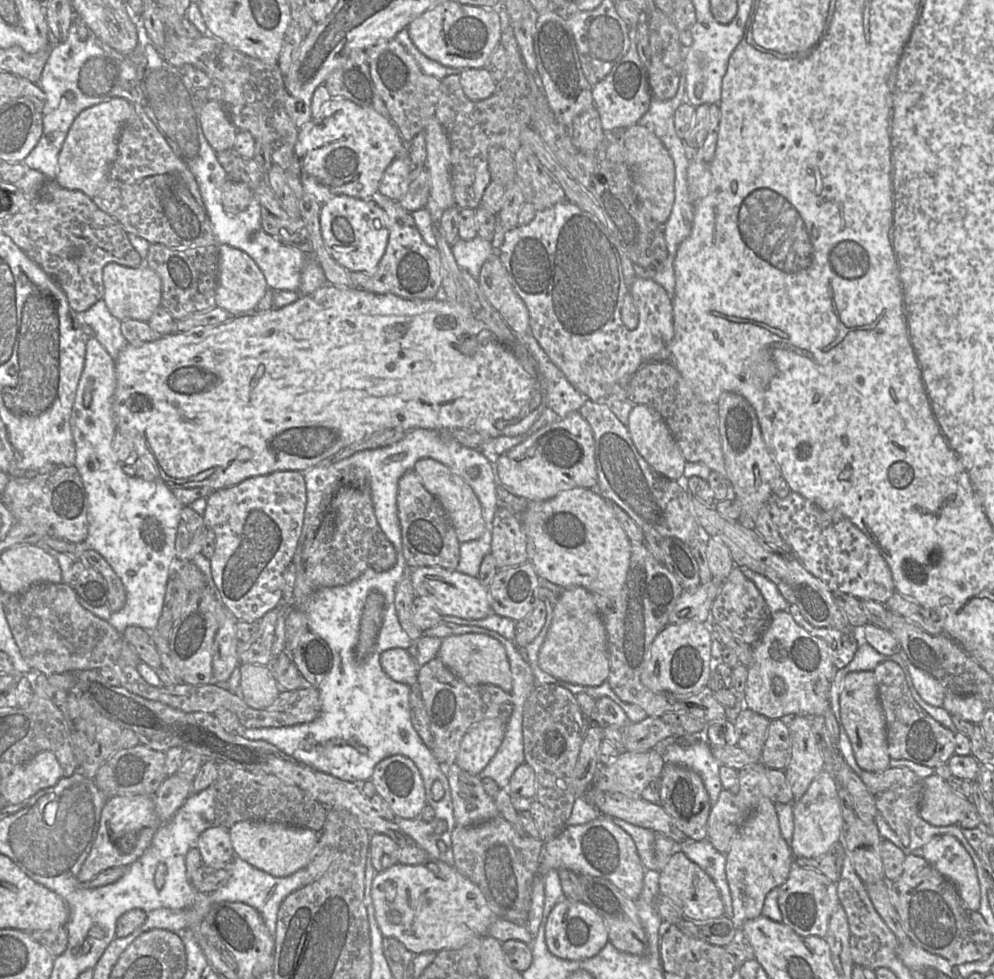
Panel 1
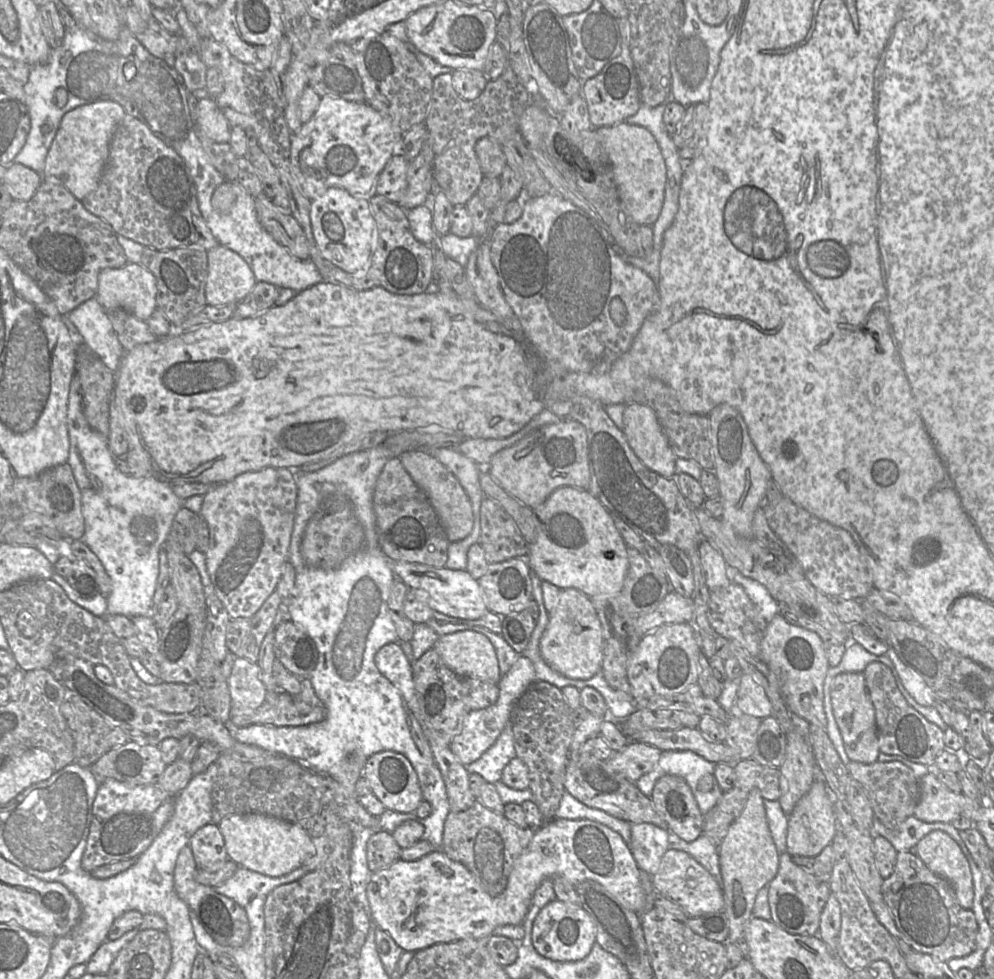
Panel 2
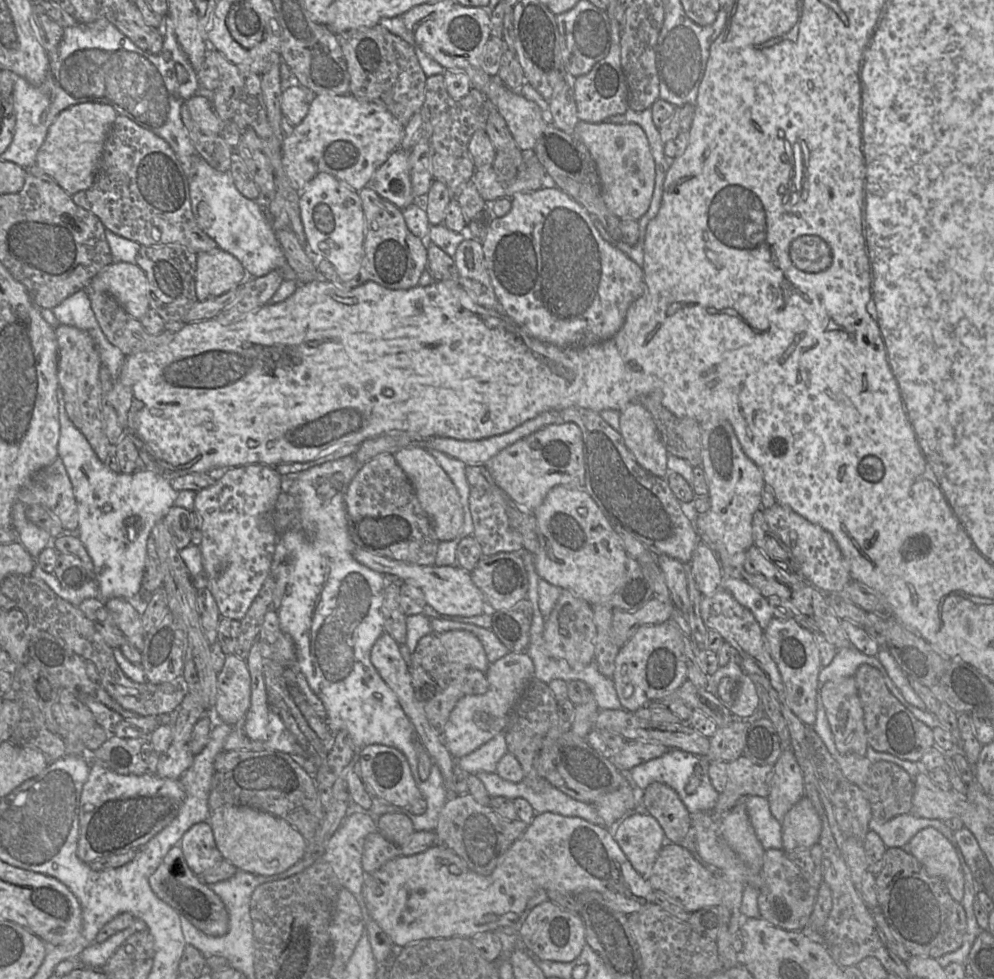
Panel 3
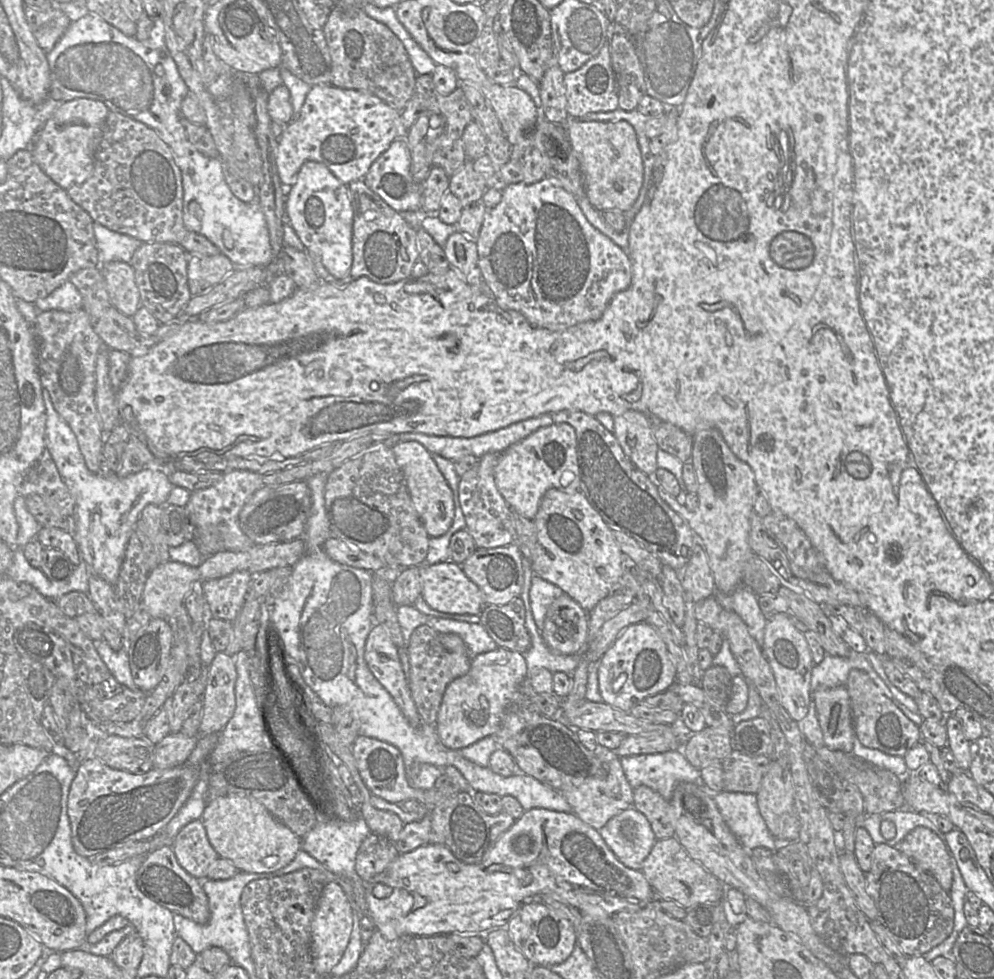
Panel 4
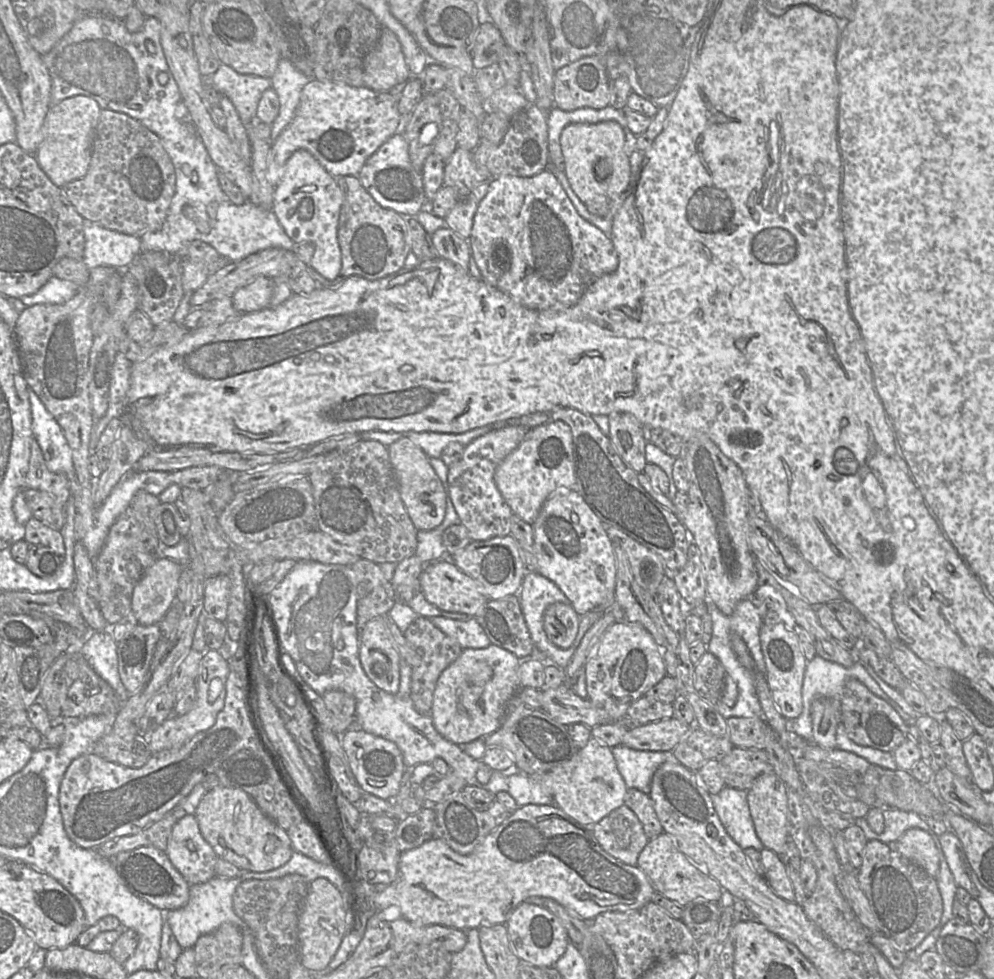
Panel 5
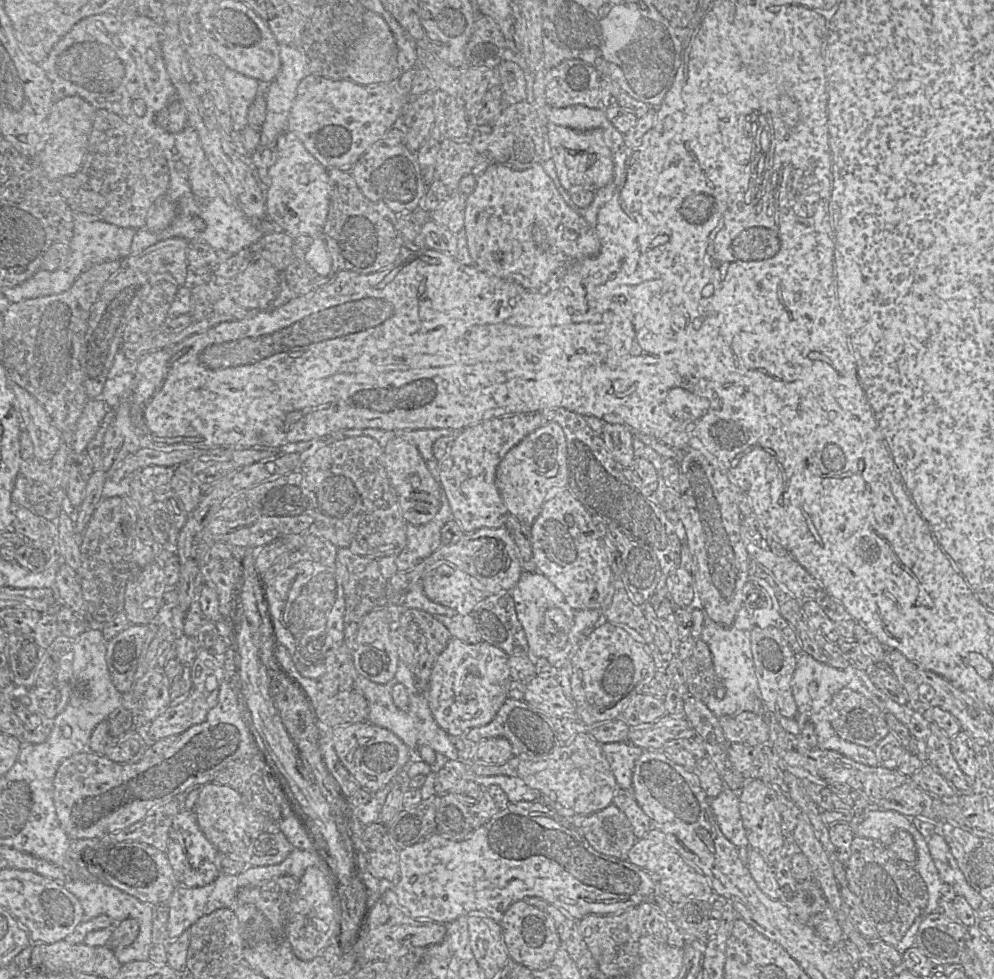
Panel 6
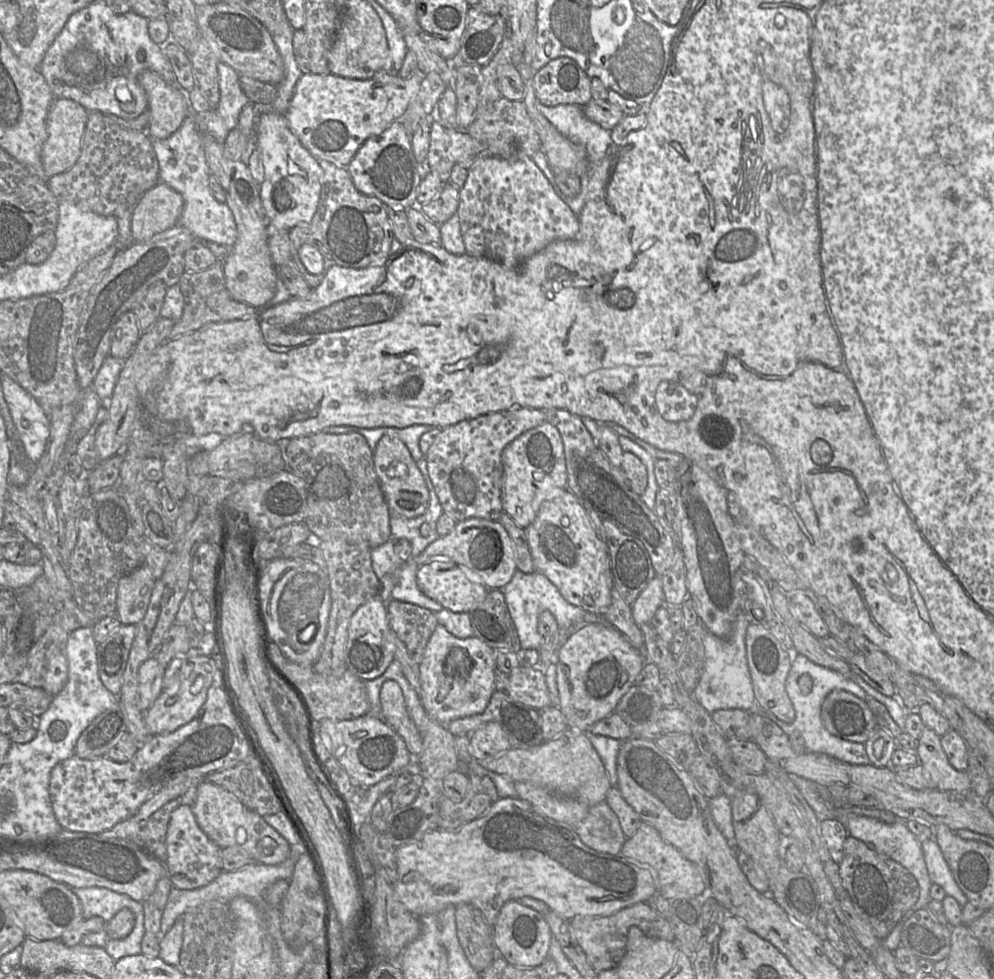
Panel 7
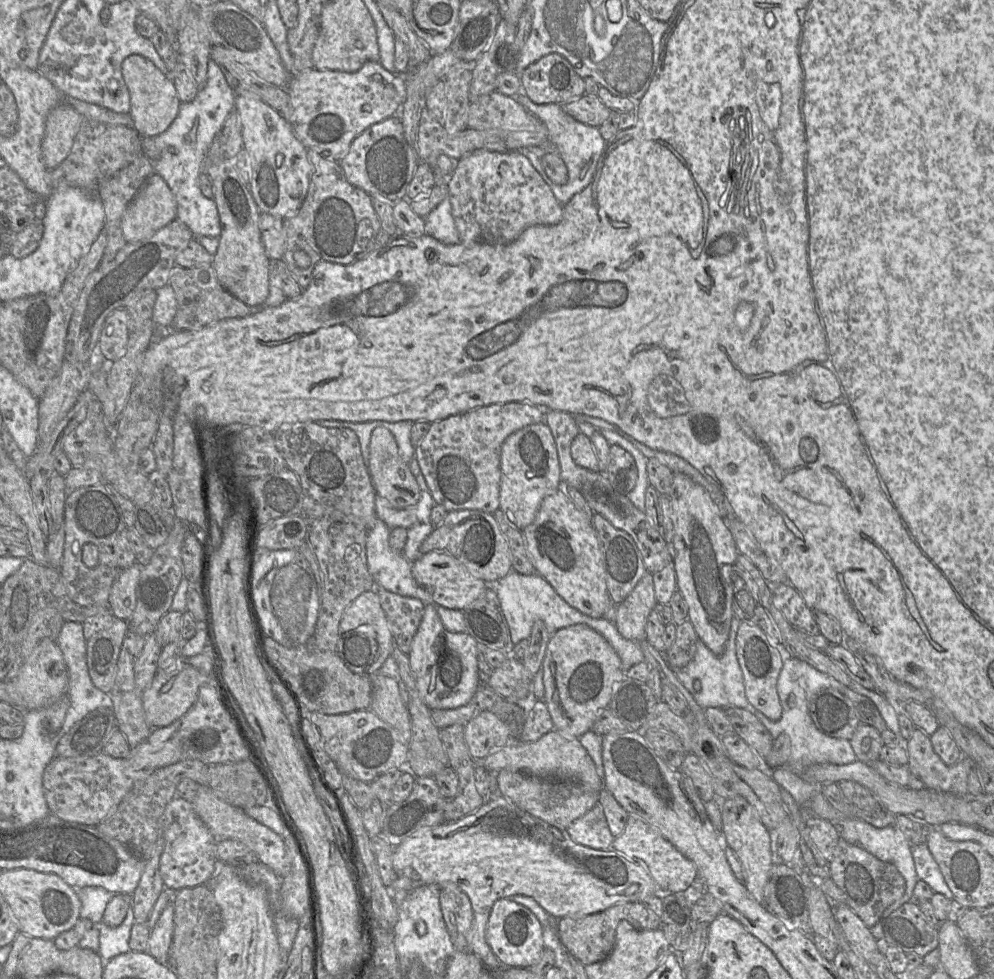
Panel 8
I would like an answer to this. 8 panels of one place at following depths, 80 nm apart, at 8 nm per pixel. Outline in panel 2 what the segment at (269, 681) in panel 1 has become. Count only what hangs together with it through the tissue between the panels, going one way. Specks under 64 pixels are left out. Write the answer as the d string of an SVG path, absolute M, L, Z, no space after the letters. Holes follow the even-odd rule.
M237 657L227 679L232 715L250 714L266 699L267 688L261 679L261 669L256 662Z

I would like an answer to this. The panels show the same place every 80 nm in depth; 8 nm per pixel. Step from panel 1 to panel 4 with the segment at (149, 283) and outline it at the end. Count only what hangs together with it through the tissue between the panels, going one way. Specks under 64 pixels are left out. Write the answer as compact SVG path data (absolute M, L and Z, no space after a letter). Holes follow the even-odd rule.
M113 262L100 265L99 270L113 305L122 314L132 318L141 307L132 266L124 262Z

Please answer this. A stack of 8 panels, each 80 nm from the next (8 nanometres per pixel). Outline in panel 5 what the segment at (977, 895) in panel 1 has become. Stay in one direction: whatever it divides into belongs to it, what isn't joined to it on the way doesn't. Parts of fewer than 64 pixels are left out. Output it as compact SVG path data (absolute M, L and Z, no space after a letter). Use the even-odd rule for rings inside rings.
M922 829L907 830L897 841L897 851L936 878L941 860L931 833Z

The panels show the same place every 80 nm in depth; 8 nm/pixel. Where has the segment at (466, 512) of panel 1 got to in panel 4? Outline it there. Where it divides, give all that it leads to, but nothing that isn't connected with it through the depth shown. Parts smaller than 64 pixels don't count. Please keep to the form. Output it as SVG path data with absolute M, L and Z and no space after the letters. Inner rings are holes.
M405 440L392 446L413 503L430 537L439 537L447 533L454 519L453 493L444 476L437 467L431 453L419 442Z

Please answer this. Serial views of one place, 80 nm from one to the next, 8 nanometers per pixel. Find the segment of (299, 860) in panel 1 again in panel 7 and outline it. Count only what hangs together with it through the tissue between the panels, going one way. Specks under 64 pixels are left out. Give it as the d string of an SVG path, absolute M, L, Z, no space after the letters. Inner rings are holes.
M202 781L197 788L192 812L201 830L220 848L238 847L245 851L255 863L278 865L290 856L291 846L273 827L265 822L263 816L245 807L231 792L209 781Z

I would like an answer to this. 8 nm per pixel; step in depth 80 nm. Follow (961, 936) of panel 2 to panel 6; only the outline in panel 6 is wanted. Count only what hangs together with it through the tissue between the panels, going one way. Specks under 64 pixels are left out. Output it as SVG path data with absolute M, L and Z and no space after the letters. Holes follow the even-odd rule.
M855 836L851 843L851 854L845 866L847 886L858 899L864 918L874 928L877 938L896 946L906 935L916 920L922 920L929 900L928 888L914 867L914 863L900 859L894 852L880 841Z

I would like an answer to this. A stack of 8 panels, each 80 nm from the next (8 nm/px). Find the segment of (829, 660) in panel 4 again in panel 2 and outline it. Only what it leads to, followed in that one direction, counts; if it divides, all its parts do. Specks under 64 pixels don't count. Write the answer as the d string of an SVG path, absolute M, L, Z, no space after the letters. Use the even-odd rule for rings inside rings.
M848 639L847 648L840 663L837 666L830 667L828 669L823 683L825 713L829 722L830 730L834 736L837 750L845 765L847 765L851 760L846 754L842 736L833 715L830 698L831 687L833 680L837 675L849 672L862 673L865 668L872 662L881 662L893 670L893 663L885 655L874 655L857 643L849 643Z

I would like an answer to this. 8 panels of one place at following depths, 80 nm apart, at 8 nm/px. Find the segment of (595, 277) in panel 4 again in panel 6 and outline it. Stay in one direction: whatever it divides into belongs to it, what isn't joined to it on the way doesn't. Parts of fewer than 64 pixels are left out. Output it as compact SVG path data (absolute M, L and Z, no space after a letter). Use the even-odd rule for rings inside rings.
M491 163L476 180L473 192L466 199L464 232L470 255L479 270L538 290L557 274L565 273L573 263L599 253L601 246L595 228L565 202L542 164L514 170Z

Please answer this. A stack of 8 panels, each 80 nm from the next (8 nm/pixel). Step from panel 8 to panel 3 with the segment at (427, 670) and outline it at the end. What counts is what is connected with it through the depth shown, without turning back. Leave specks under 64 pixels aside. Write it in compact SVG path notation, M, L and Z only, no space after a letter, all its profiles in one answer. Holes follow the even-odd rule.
M509 652L489 664L485 672L489 683L488 691L479 695L466 695L459 699L442 732L443 741L455 759L470 754L504 732L515 704L534 677L534 671L533 661L526 652Z

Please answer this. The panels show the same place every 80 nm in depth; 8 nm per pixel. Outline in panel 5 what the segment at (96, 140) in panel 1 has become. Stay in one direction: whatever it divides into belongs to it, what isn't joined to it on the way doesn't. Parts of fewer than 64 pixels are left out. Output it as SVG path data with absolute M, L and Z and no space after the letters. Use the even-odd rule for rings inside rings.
M82 95L65 99L51 106L45 118L42 139L34 157L43 172L57 187L62 188L87 174L101 110L95 100Z

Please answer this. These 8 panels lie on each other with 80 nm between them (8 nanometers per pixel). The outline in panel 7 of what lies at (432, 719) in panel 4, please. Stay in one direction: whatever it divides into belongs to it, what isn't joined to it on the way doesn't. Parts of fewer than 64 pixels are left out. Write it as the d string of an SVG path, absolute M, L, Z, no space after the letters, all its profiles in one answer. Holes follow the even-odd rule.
M393 598L386 603L386 608L390 629L405 644L410 657L420 664L426 645L439 624L435 613Z

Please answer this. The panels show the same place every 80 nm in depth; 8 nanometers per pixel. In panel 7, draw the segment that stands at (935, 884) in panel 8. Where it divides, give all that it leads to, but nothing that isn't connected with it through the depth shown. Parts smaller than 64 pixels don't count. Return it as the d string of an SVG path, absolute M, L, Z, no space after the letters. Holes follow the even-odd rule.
M934 838L923 842L922 850L931 881L941 886L946 894L955 898L960 905L964 906L968 903L967 897L957 885L943 853Z

